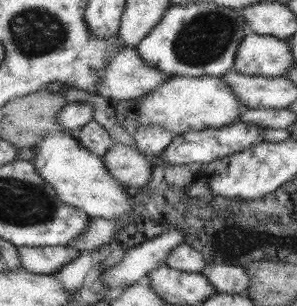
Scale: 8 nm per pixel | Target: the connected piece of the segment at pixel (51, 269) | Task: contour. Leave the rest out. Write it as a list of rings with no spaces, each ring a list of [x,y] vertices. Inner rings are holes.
[[[69,245],[20,246],[17,250],[22,269],[37,274],[55,274],[82,254]]]

